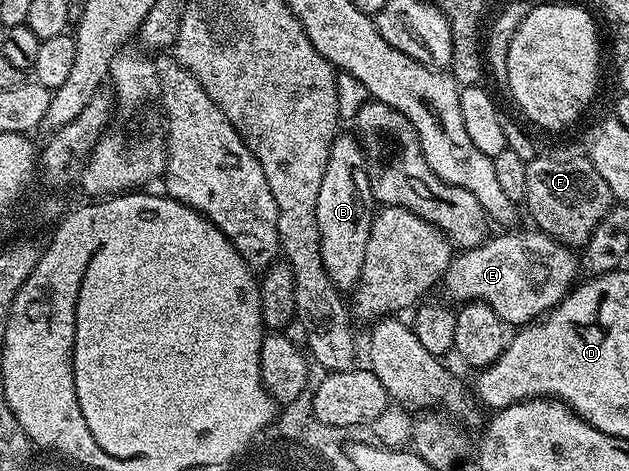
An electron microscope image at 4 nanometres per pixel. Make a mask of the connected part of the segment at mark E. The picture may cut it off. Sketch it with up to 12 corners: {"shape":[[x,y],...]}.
{"shape":[[545,232],[457,251],[442,288],[508,326],[541,319],[577,281]]}

